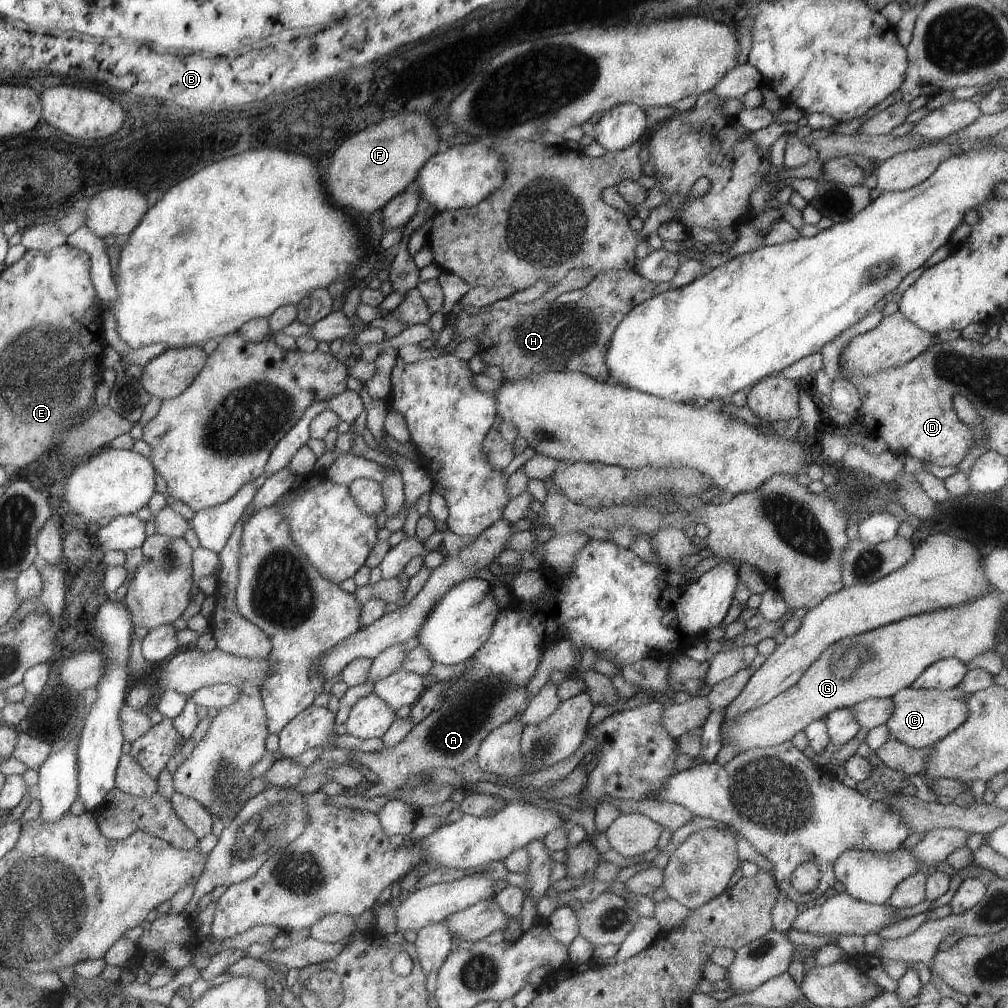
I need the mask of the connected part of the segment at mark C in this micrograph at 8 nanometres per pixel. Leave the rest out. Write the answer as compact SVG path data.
M960 684L945 690L912 689L910 686L899 690L891 697L894 709L891 718L886 722L889 736L916 749L934 745L965 722L968 717L967 696L969 693Z

